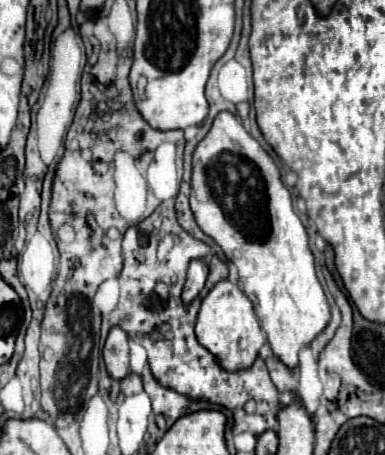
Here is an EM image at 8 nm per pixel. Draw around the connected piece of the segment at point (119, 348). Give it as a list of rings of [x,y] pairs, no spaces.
[[[112,327],[104,349],[102,349],[102,357],[108,369],[108,375],[112,379],[124,379],[130,369],[128,369],[128,335],[126,331],[122,331],[120,327]]]

